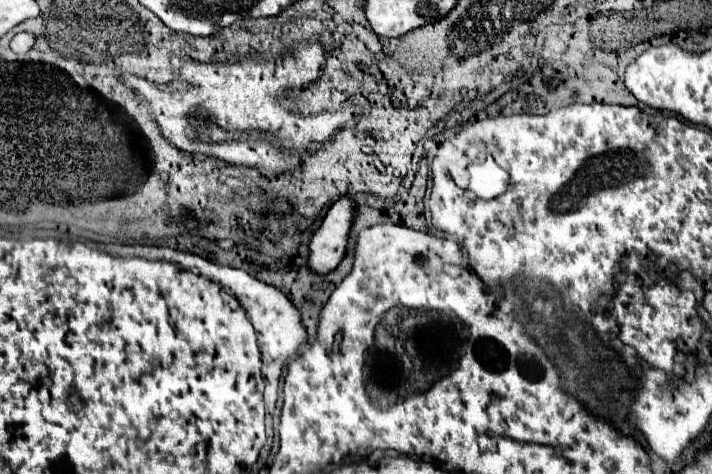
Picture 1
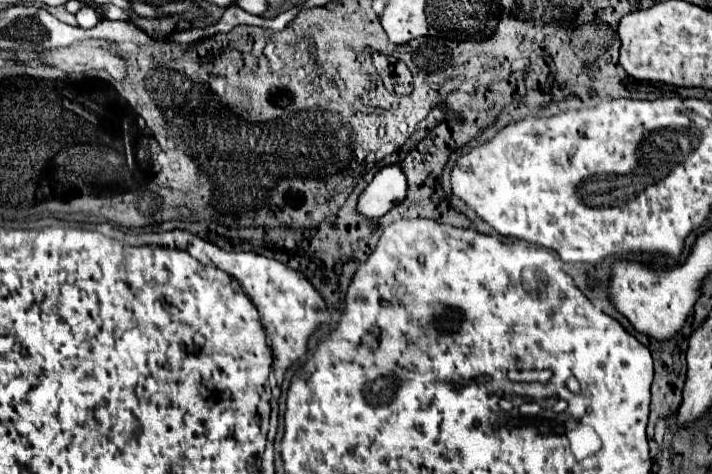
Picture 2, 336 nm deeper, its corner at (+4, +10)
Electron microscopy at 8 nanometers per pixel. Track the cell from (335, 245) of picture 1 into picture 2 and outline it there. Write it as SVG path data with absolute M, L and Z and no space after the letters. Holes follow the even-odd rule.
M399 164L381 168L373 182L359 196L357 210L367 218L385 216L393 206L405 200L407 194L407 176Z

